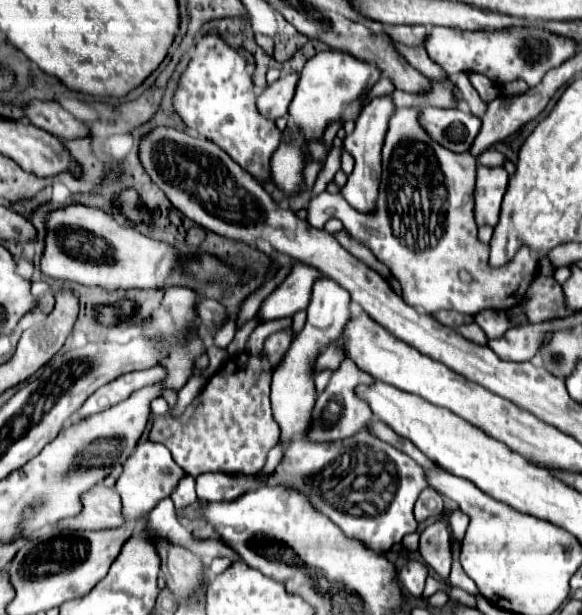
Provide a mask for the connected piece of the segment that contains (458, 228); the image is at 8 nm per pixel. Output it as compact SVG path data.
M399 108L389 122L389 132L383 146L383 178L379 188L377 200L377 216L369 218L351 208L341 194L321 192L311 198L307 206L307 222L313 228L323 228L331 216L337 216L343 226L361 242L365 242L371 252L385 262L393 276L399 280L403 290L403 300L421 310L425 314L435 314L439 310L455 310L461 314L479 314L481 310L509 310L517 302L523 300L529 282L535 276L537 260L533 258L527 246L521 246L517 254L503 266L489 264L489 244L483 244L477 236L477 222L475 222L475 174L477 174L477 160L469 154L455 154L447 152L439 144L431 142L431 138L419 128L417 122L419 110L415 108Z

